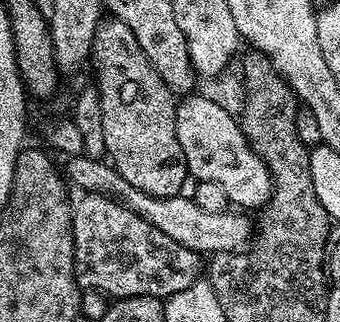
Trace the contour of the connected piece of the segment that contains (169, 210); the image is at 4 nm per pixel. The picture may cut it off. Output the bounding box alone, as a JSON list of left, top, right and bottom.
[68,156,255,256]

